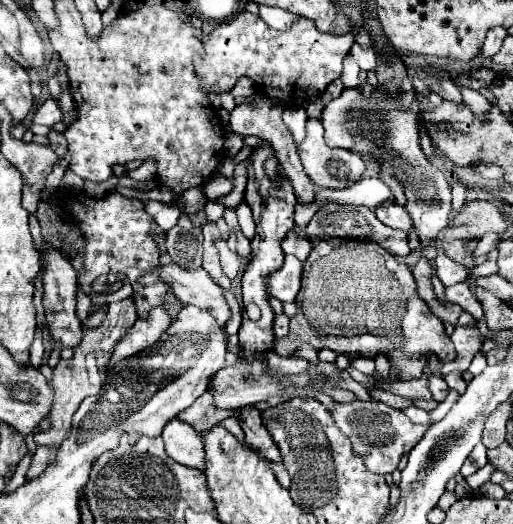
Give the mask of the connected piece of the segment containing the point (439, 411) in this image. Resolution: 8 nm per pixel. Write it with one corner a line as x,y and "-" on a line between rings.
450,391
448,395
450,395
450,397
446,397
446,401
442,401
436,409
432,409
432,411
430,411
430,425
438,423
438,421
440,421
440,419
450,411
450,407
454,405
454,401
457,401
458,397
460,397
456,391

